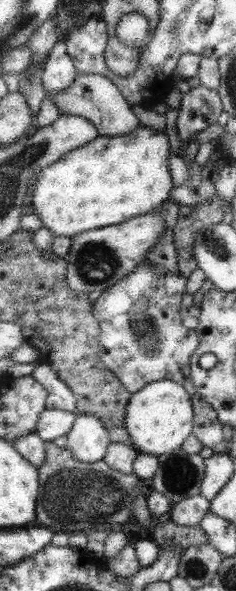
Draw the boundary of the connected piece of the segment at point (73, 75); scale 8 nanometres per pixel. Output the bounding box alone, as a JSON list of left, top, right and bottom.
[42,42,79,93]

